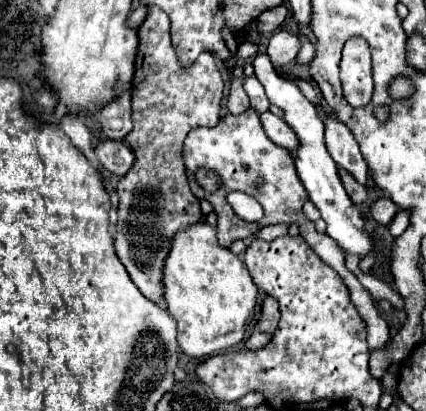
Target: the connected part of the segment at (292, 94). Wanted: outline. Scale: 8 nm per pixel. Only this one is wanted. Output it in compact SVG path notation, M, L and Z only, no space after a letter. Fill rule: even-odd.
M257 54L257 58L253 60L253 66L255 66L255 76L263 84L269 102L283 108L285 122L295 130L297 138L301 140L301 146L291 156L295 158L297 174L309 194L309 200L317 206L317 210L321 212L321 218L327 222L327 236L331 236L343 252L359 254L359 258L365 258L373 250L373 240L365 232L365 220L363 220L361 210L351 202L351 198L347 196L347 192L339 180L337 164L333 162L333 158L327 154L327 148L323 146L325 124L319 118L315 106L303 96L303 92L299 90L297 84L293 84L277 74L277 70L273 68L267 54Z

